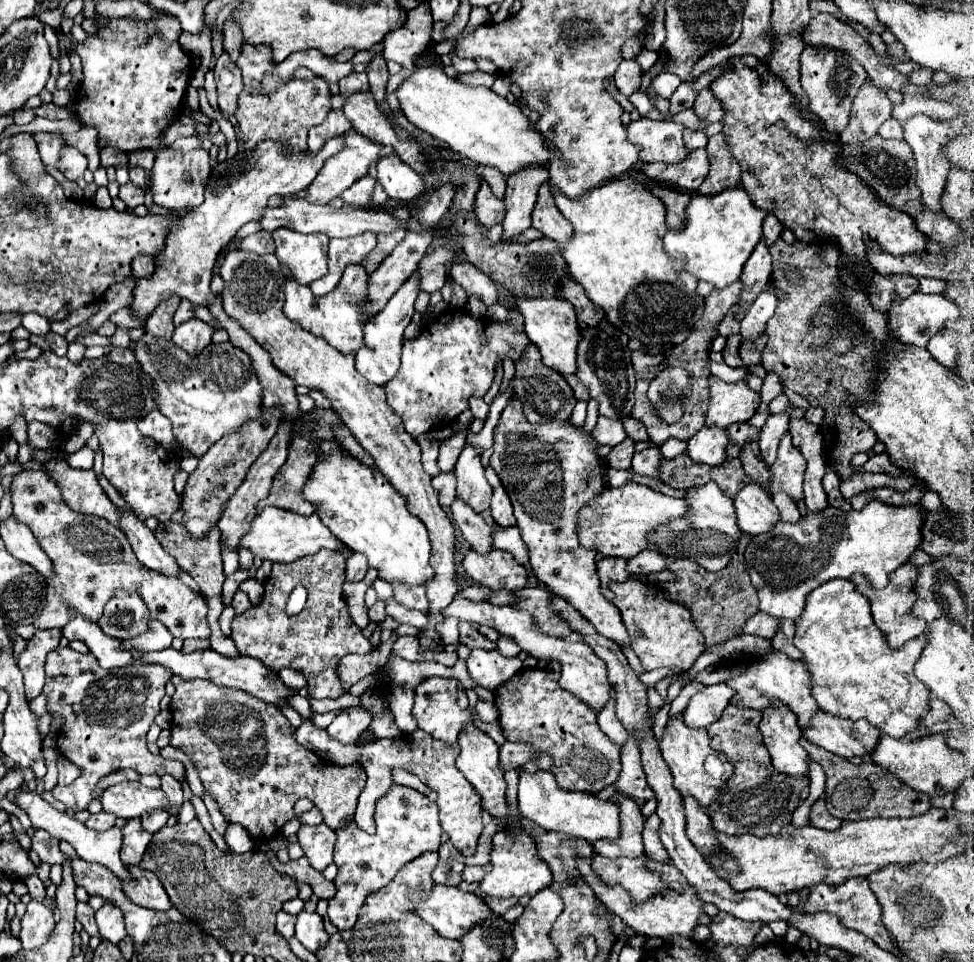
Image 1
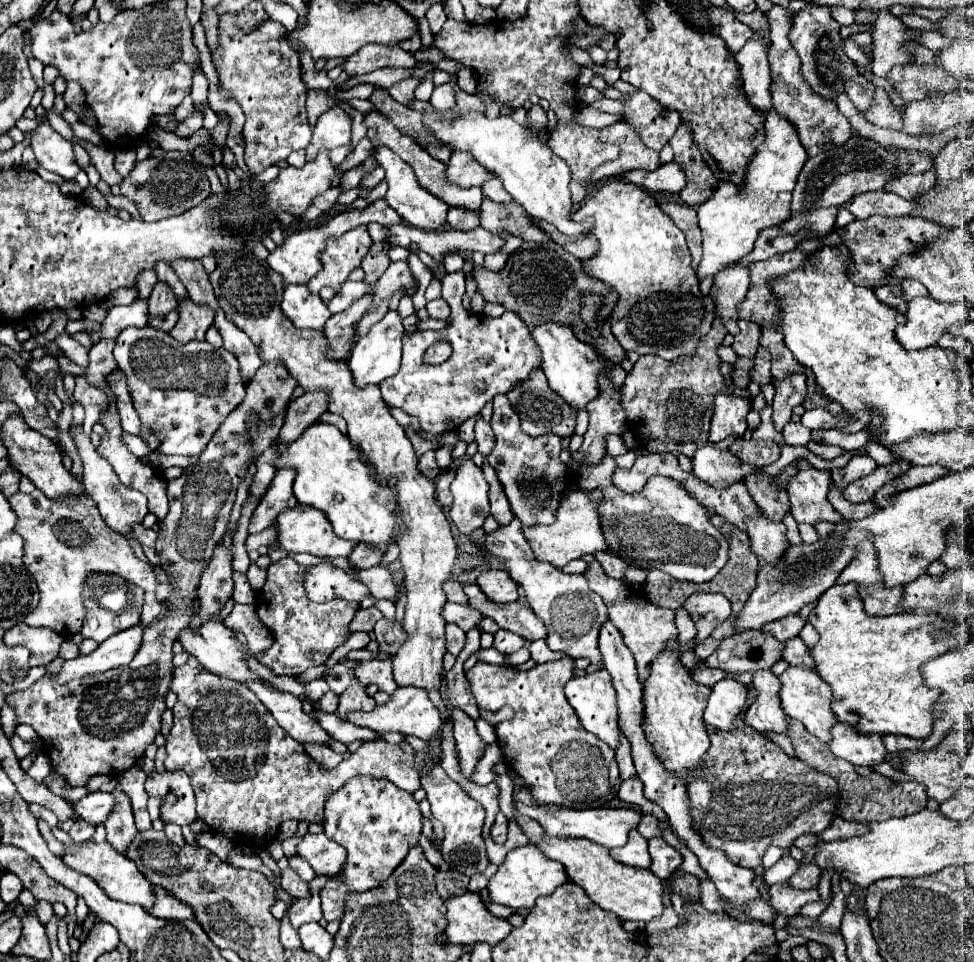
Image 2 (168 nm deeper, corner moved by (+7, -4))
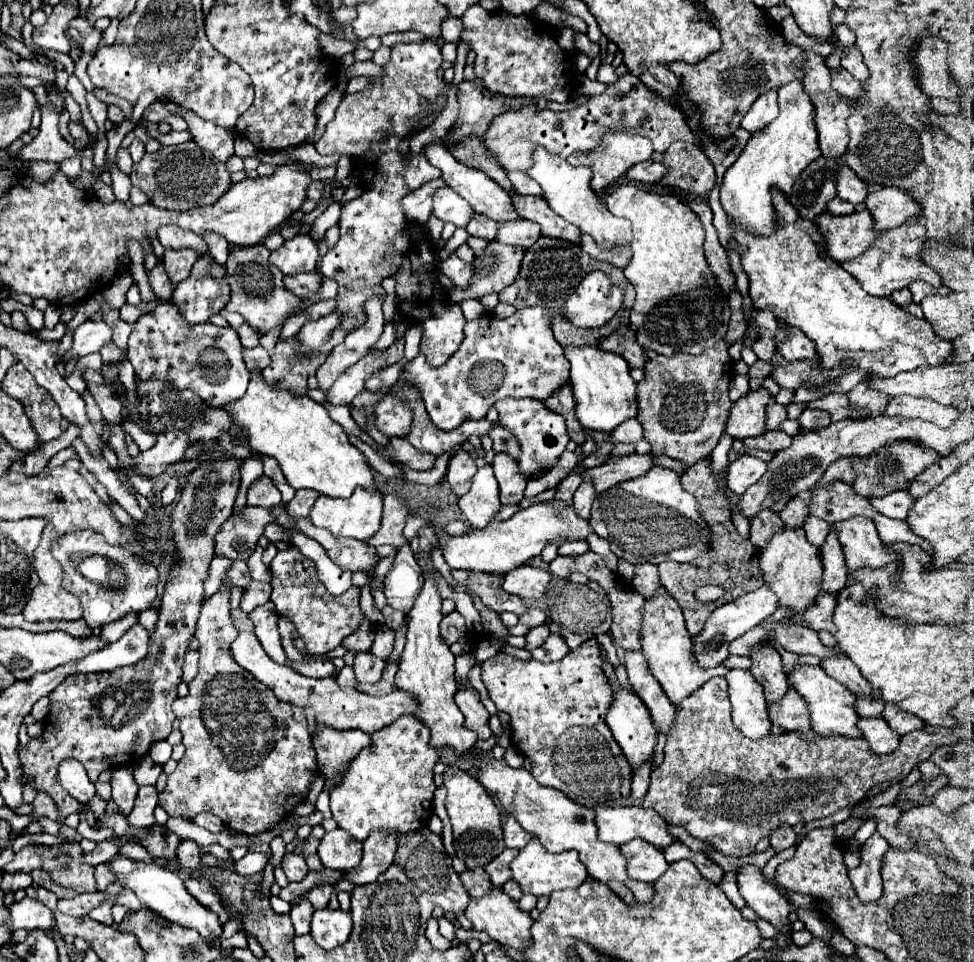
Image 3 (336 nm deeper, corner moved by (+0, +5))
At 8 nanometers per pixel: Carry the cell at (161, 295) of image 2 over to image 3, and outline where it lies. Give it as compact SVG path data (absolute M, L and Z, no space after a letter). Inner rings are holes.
M167 250L163 252L163 266L171 278L173 284L179 284L183 282L189 272L191 272L191 266L193 262L197 260L199 256L195 256L195 250Z

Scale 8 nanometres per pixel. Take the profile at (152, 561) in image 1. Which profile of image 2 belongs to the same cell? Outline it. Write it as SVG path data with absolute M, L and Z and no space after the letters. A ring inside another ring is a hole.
M78 429L78 431L74 433L74 443L76 443L76 447L78 447L80 455L82 455L82 461L84 461L84 475L82 475L84 489L86 489L86 493L96 501L102 519L106 521L106 525L108 525L112 531L120 533L122 537L126 537L126 539L128 539L128 537L134 537L134 535L132 535L132 525L134 525L134 523L142 523L144 515L148 513L148 509L146 509L146 497L144 497L140 491L128 489L128 487L124 487L124 485L118 481L118 477L116 477L116 473L112 471L112 467L108 465L108 461L98 455L98 451L96 451L96 449L92 447L92 443L90 443L90 437L86 437L86 435L82 433L82 429Z

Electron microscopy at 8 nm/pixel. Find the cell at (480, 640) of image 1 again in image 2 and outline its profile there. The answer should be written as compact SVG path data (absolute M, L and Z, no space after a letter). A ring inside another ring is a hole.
M448 623L446 625L446 649L452 655L458 655L464 649L464 643L466 643L466 633L458 625Z

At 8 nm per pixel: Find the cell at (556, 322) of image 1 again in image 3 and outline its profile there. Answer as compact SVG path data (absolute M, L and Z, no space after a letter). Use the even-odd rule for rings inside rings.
M567 346L565 356L571 362L571 386L577 400L575 414L585 430L611 434L625 420L637 418L639 412L637 382L631 378L629 366L621 356L609 354L593 346L583 346L583 348Z

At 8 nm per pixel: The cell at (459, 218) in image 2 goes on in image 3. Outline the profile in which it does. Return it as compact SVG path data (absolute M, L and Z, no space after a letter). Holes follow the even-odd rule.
M475 214L473 220L467 224L465 230L467 230L471 236L477 236L477 238L483 238L483 240L491 242L491 240L495 240L497 228L499 228L497 222L491 222L491 220L489 220L487 216L483 216L483 214Z

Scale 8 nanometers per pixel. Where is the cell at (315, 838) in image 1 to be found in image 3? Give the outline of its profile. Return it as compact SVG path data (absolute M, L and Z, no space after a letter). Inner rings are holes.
M337 828L321 838L317 854L327 868L353 870L361 862L361 850L363 850L361 842L357 842L345 830Z

